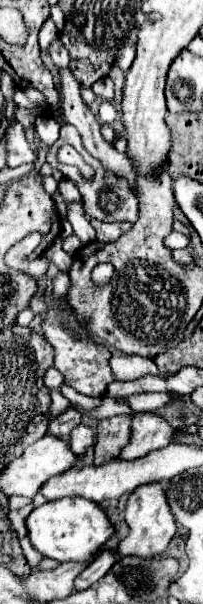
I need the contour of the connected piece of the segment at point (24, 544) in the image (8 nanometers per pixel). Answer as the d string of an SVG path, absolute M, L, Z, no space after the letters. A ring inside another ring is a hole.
M20 539L20 545L29 566L37 568L44 556L31 546L29 539Z

